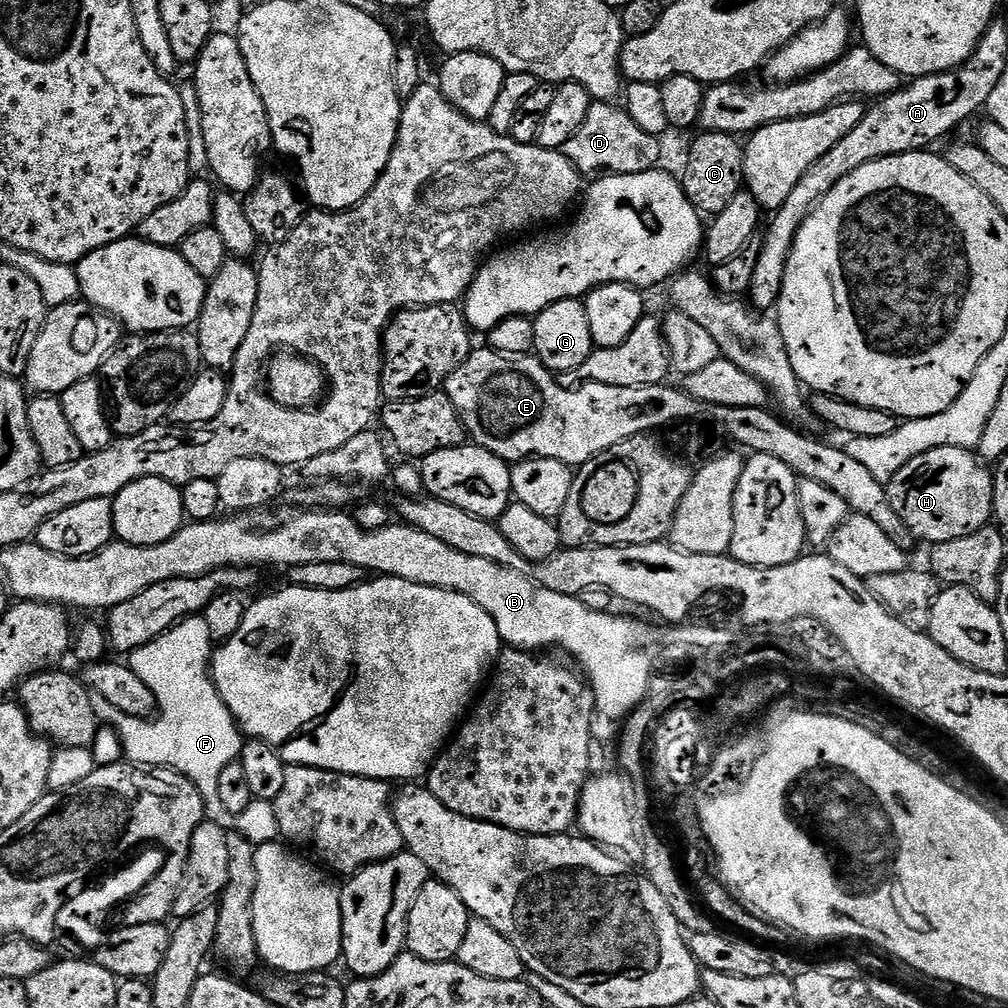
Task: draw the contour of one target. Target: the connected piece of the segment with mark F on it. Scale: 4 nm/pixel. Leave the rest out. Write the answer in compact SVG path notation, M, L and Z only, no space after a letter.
M203 615L199 616L187 616L185 620L181 620L180 623L175 624L170 630L166 630L158 638L154 638L154 642L150 642L146 646L142 646L138 650L134 650L130 653L130 666L134 670L134 674L138 674L138 678L142 678L142 682L146 682L146 686L150 686L150 690L154 694L156 699L156 707L158 714L153 715L151 718L141 718L138 716L127 716L122 714L118 710L109 708L107 706L100 706L96 709L97 721L103 722L105 725L111 726L116 729L118 735L120 735L120 741L124 747L123 759L131 762L137 766L147 766L149 768L166 768L171 770L177 776L185 776L190 782L194 782L194 786L202 794L205 805L210 806L207 809L207 819L214 821L218 826L222 826L225 830L232 830L237 827L238 818L234 814L230 814L226 810L226 806L222 806L222 798L218 798L218 778L222 774L222 770L226 770L226 766L237 763L240 758L240 752L245 746L246 737L240 730L240 725L237 724L235 718L230 714L230 710L222 702L222 698L218 694L216 685L212 683L212 674L210 671L210 665L212 663L212 654L214 651L214 641L210 634L210 626L206 626Z

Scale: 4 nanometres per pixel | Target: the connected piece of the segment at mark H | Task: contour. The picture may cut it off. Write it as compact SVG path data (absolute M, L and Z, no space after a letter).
M958 446L926 450L926 454L910 458L886 487L894 514L902 518L913 538L925 540L925 545L954 542L954 538L966 538L966 534L974 534L993 523L992 472L975 451Z

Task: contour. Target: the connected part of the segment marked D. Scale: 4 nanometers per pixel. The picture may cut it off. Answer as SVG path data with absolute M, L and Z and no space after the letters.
M594 102L586 110L586 122L578 126L574 138L564 144L562 151L581 177L599 178L653 171L659 165L656 163L660 160L660 143L657 137L639 129L624 107L612 102Z

